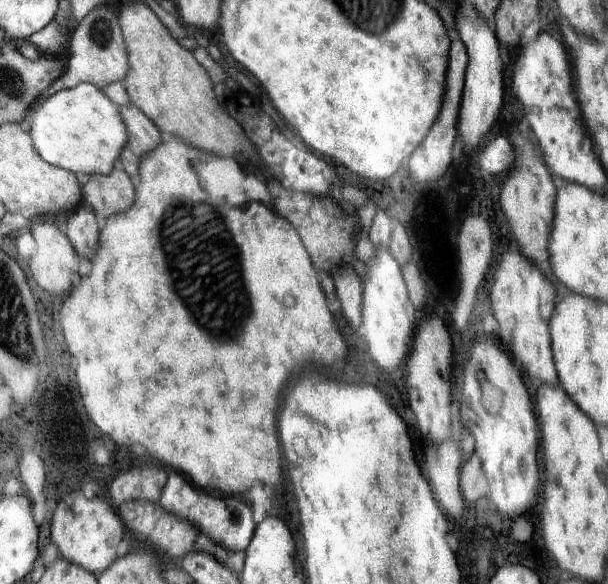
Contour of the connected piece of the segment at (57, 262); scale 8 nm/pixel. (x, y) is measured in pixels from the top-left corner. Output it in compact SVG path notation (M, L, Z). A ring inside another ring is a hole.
M50 222L36 223L29 230L37 245L36 254L29 259L30 275L34 275L36 283L44 291L56 293L56 295L68 295L72 291L72 285L74 285L72 273L78 273L78 256L71 241L65 235L62 235L56 225Z

